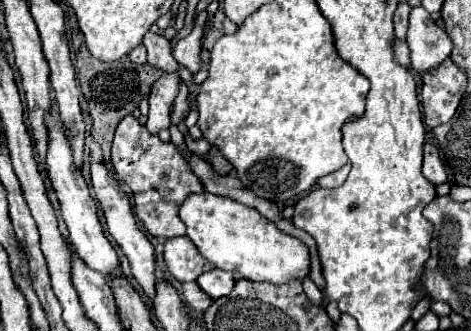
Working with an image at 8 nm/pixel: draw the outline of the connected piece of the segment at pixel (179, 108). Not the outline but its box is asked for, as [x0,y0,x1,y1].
[170,81,188,124]

